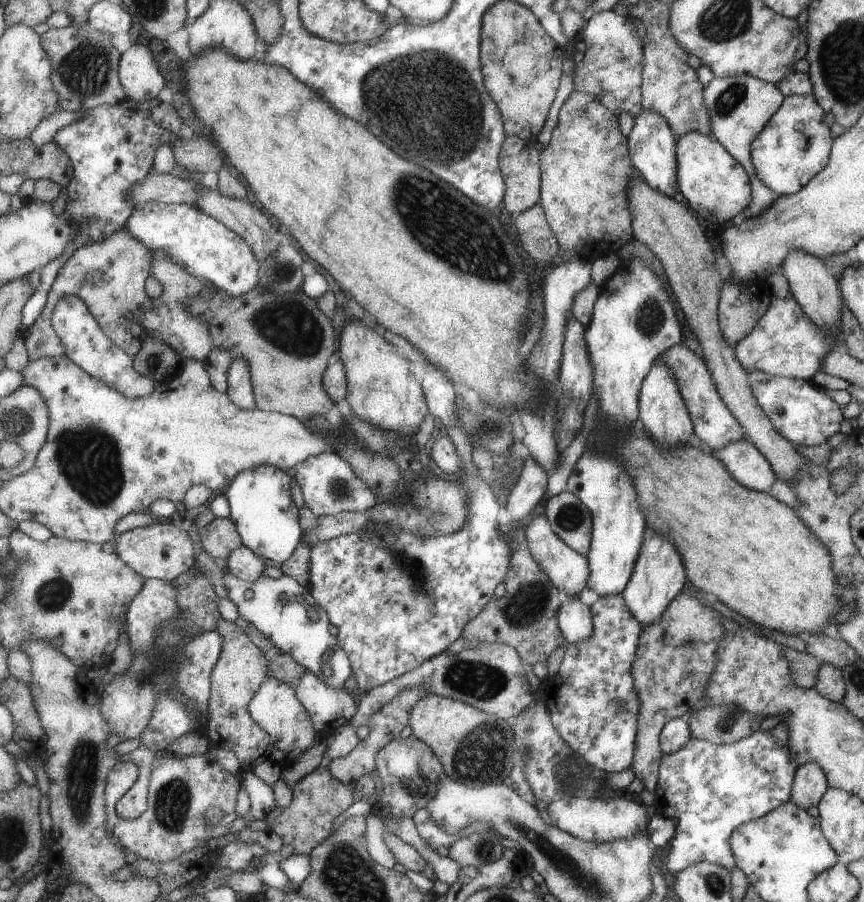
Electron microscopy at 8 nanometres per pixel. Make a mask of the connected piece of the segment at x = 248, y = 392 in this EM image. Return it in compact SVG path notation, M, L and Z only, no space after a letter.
M242 357L233 359L228 366L225 393L228 399L240 409L251 410L256 408L250 379L246 360Z

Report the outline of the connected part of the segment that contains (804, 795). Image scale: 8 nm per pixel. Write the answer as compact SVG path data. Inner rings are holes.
M805 763L796 768L789 801L807 810L820 802L828 787L827 777L821 768L815 763Z

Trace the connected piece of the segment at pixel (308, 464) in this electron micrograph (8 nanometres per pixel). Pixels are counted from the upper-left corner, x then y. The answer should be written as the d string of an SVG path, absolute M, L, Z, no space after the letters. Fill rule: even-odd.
M324 452L297 463L294 479L301 490L304 506L315 518L343 511L363 512L377 503L374 492L357 476L350 464L335 453Z

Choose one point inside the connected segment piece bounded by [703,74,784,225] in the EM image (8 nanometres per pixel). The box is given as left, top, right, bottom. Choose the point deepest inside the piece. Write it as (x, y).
(739, 106)

